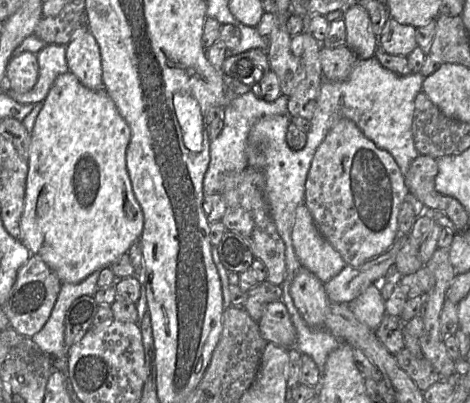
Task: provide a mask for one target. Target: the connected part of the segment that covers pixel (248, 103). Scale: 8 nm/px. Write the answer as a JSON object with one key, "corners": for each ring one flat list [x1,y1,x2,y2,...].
{"corners":[[253,91,243,95,233,95,231,103,225,108,224,128,221,134,210,141,210,162,203,179,205,195,220,193,225,174,240,172,248,166,247,144,253,126,265,116,288,115,288,96,282,94,274,102,258,98]]}

